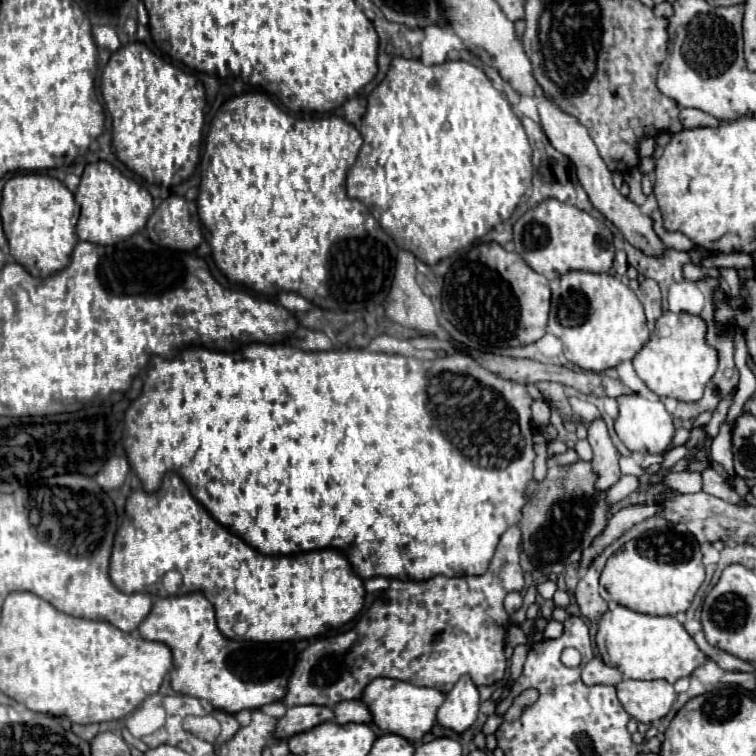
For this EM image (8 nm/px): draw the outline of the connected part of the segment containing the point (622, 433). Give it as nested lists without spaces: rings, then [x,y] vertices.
[[[628,395],[628,397],[618,397],[618,405],[620,405],[620,415],[616,419],[616,433],[630,451],[662,455],[672,445],[672,439],[676,433],[674,419],[664,409],[662,401],[658,401],[654,397],[646,399],[642,395]]]

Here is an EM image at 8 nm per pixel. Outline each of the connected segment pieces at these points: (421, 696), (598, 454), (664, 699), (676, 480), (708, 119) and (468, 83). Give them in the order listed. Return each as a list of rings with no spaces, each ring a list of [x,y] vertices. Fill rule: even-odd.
[[[380,677],[374,679],[366,689],[362,701],[368,705],[374,723],[388,733],[396,733],[406,737],[408,741],[422,741],[422,737],[436,725],[436,711],[444,703],[444,695],[432,687],[418,687],[406,681]]]
[[[602,417],[588,423],[588,441],[594,451],[592,467],[598,473],[596,489],[606,491],[620,479],[620,467],[618,467],[618,451],[610,441],[608,427]]]
[[[624,679],[616,685],[618,699],[636,719],[650,725],[662,719],[676,701],[676,691],[668,681],[636,681]]]
[[[670,471],[662,481],[672,489],[676,489],[678,493],[698,493],[702,489],[702,475],[692,471],[682,471],[682,473]]]
[[[682,109],[680,111],[680,121],[686,129],[696,129],[696,127],[718,127],[720,119],[700,111],[700,109]]]
[[[396,57],[390,65],[388,77],[380,83],[380,87],[376,91],[370,93],[366,115],[362,119],[359,131],[362,133],[364,145],[358,153],[356,163],[352,165],[352,169],[348,171],[348,177],[346,177],[348,197],[362,201],[372,211],[376,221],[384,227],[384,231],[388,231],[388,235],[396,241],[396,245],[400,249],[412,251],[426,265],[436,265],[438,261],[450,257],[458,249],[464,249],[464,247],[472,245],[476,239],[484,237],[496,223],[509,219],[516,209],[518,201],[526,193],[526,189],[532,185],[532,171],[534,171],[532,169],[532,147],[526,139],[520,119],[514,115],[510,103],[494,89],[492,81],[486,77],[486,73],[466,61],[444,61],[442,65],[426,67],[418,59]],[[436,209],[440,209],[440,221],[432,221],[432,213],[436,213]]]

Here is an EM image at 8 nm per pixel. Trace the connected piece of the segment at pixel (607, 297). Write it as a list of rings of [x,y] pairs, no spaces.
[[[564,273],[560,287],[552,293],[548,333],[562,341],[572,365],[596,373],[634,359],[650,339],[640,299],[626,283],[608,273]]]

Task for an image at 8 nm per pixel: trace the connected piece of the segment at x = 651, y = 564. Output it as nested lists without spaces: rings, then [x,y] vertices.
[[[656,527],[616,551],[602,569],[600,595],[646,615],[676,615],[688,611],[698,587],[704,583],[700,545],[694,535],[672,527]]]

